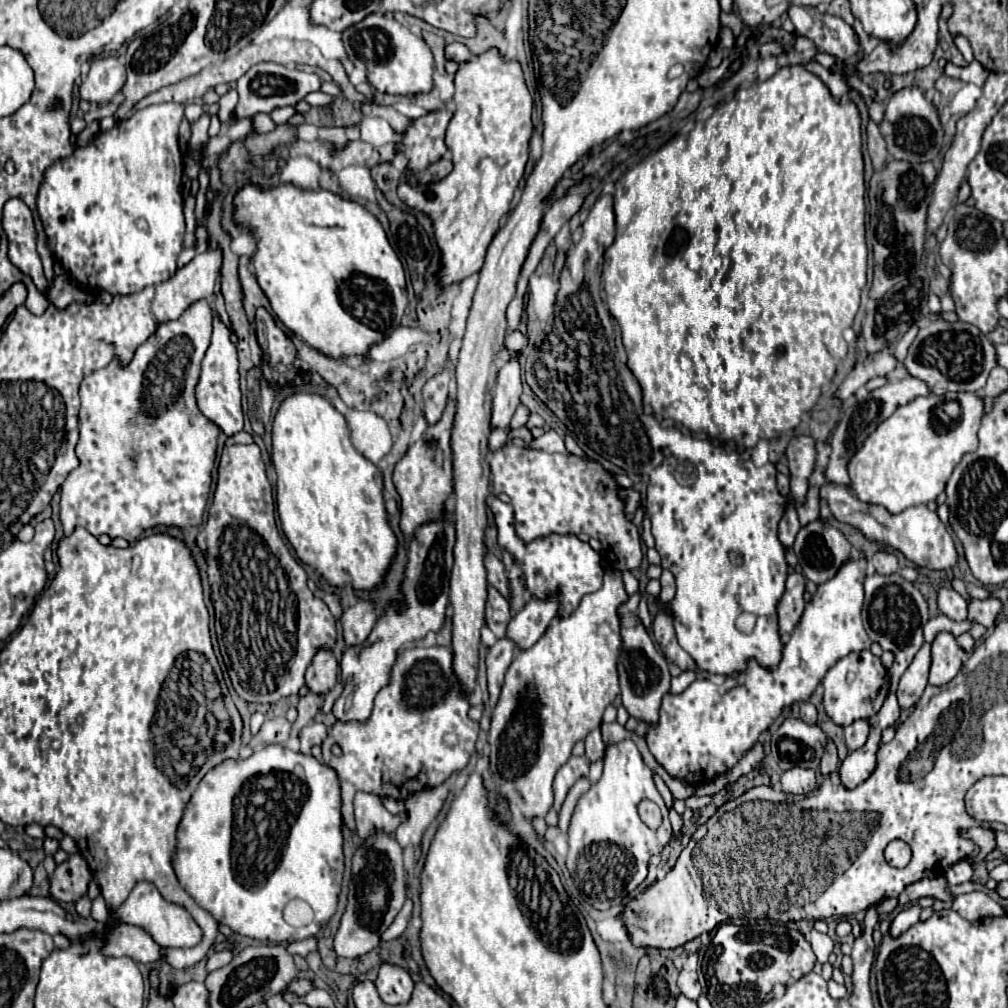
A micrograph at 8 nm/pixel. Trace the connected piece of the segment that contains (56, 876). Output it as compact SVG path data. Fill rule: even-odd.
M80 854L62 862L50 878L50 896L58 902L78 902L92 880L92 872Z

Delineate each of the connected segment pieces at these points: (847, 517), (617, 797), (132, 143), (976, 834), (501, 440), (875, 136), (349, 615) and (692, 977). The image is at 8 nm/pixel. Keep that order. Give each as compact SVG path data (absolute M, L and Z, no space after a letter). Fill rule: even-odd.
M824 484L820 488L820 498L822 496L826 498L836 520L848 522L850 526L858 528L864 536L872 538L874 542L882 542L894 550L900 550L908 560L912 560L918 566L926 566L932 570L946 570L952 568L958 560L954 540L948 534L946 526L940 522L938 514L928 510L924 504L908 508L900 514L890 514L884 506L870 506L858 502L858 498L854 498L854 494L848 488L836 484Z
M622 740L620 744L608 746L604 756L604 774L590 786L590 790L578 800L576 810L570 820L570 850L566 858L566 868L580 890L584 902L598 910L608 910L610 906L622 904L624 898L638 886L648 874L648 862L654 854L672 838L672 826L662 796L652 782L652 770L644 764L636 744L632 740ZM648 798L656 802L662 810L662 826L658 830L646 828L638 816L638 802Z
M156 104L156 106L148 106L144 110L138 110L132 118L128 120L120 120L118 126L98 134L88 146L84 148L76 148L74 154L70 158L58 160L56 164L52 164L46 170L40 194L38 194L38 212L40 218L44 222L50 246L56 254L56 258L60 260L62 268L66 272L70 272L78 284L82 288L86 288L88 292L96 292L98 288L108 290L110 294L134 294L140 292L146 286L152 284L160 284L162 280L168 280L174 272L176 272L176 258L182 252L182 240L184 240L184 216L182 216L182 192L180 192L180 184L182 184L182 152L178 146L178 126L180 120L184 118L184 104Z
M970 828L970 830L962 830L962 836L964 838L970 838L974 844L978 844L982 850L982 856L986 856L988 852L992 852L996 848L996 842L994 842L994 832L992 830L986 830L986 828Z
M494 428L492 430L492 434L490 434L490 438L488 438L488 448L490 448L490 452L494 452L494 450L500 450L504 444L506 444L506 430L500 430L500 428Z
M868 120L868 124L866 124L866 146L868 146L868 154L870 154L870 158L872 158L872 166L874 166L876 170L884 168L888 150L886 150L884 138L880 136L878 124L876 124L874 120Z
M358 600L356 606L348 608L342 614L340 622L342 622L342 636L346 646L358 646L368 638L368 634L376 624L374 606L366 600Z
M682 970L680 976L678 976L678 988L684 996L696 1000L700 996L700 984L696 980L696 974L694 972L688 972L688 970Z

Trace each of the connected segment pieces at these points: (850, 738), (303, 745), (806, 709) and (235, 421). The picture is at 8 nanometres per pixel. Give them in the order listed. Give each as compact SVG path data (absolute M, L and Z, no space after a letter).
M856 720L856 722L852 722L850 726L844 728L844 740L846 740L846 746L848 746L850 752L858 750L866 744L868 730L870 730L870 726L868 726L866 720Z
M312 722L312 724L304 726L300 732L300 752L310 754L310 748L314 744L322 744L322 740L326 738L326 732L328 730L322 722Z
M802 702L802 704L800 704L800 718L802 718L806 724L816 724L818 712L816 712L816 708L814 708L810 702Z
M216 316L214 318L214 332L212 342L202 358L202 372L196 386L196 400L198 408L204 416L216 422L226 436L232 436L242 430L242 406L240 406L240 386L238 386L238 356L236 346L230 340L230 332L224 322Z

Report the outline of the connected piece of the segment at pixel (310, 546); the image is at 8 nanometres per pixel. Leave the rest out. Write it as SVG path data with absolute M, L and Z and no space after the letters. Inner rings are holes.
M294 392L280 404L274 418L272 440L272 462L278 474L278 514L282 530L296 550L296 556L320 572L330 586L344 588L350 584L354 590L366 592L380 588L390 570L398 540L386 518L382 474L370 460L354 450L344 416L318 394Z

